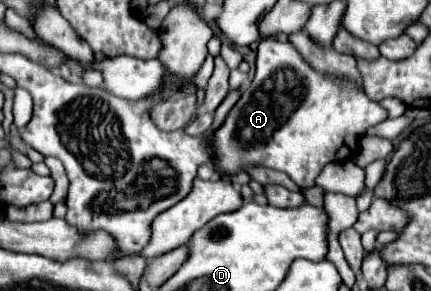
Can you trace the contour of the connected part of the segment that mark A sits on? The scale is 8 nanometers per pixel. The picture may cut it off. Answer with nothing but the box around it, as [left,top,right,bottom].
[210,38,388,188]

